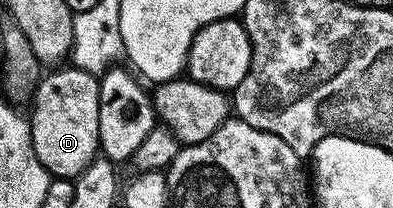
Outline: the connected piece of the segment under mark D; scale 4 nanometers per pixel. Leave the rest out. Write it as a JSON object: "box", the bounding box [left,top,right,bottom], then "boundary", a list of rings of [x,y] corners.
{"box":[29,68,100,178],"boundary":[[[55,68],[44,73],[39,79],[39,87],[35,89],[33,105],[30,107],[29,121],[31,124],[31,139],[33,140],[33,152],[37,152],[37,160],[56,178],[78,178],[89,164],[94,162],[100,153],[99,148],[99,78],[84,70],[74,68]]]}

